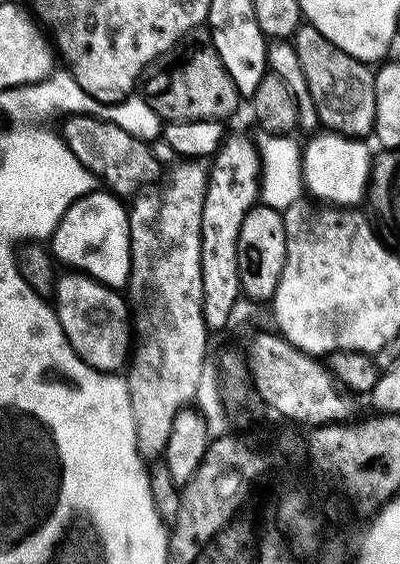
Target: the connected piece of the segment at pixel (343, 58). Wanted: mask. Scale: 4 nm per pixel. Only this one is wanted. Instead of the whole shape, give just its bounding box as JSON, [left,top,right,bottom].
[292,22,376,138]

